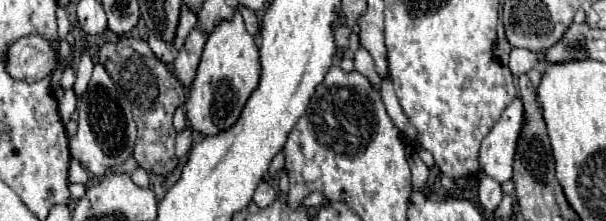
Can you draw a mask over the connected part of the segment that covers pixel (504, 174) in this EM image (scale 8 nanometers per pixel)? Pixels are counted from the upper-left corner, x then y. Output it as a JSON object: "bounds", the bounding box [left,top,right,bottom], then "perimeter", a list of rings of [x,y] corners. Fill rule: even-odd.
{"bounds":[475,98,523,184],"perimeter":[[[517,98],[503,112],[501,120],[491,128],[491,132],[483,138],[479,150],[479,174],[475,178],[491,176],[499,184],[511,180],[513,156],[521,126],[523,126],[523,102]]]}

